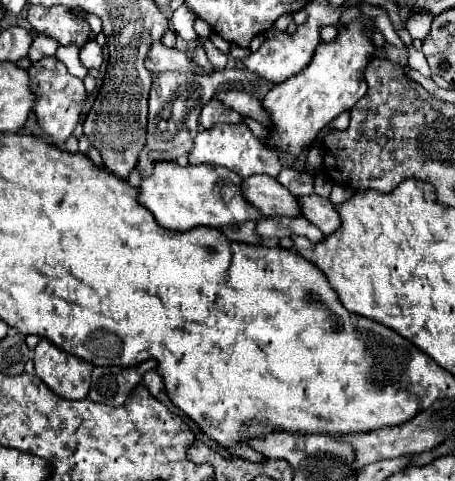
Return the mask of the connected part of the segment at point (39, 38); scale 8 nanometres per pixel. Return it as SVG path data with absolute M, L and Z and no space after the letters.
M35 35L35 37L33 37L33 45L31 45L27 57L29 57L31 61L37 61L37 59L41 59L41 57L55 55L55 51L57 51L57 41L53 41L53 39L47 37L47 35Z

